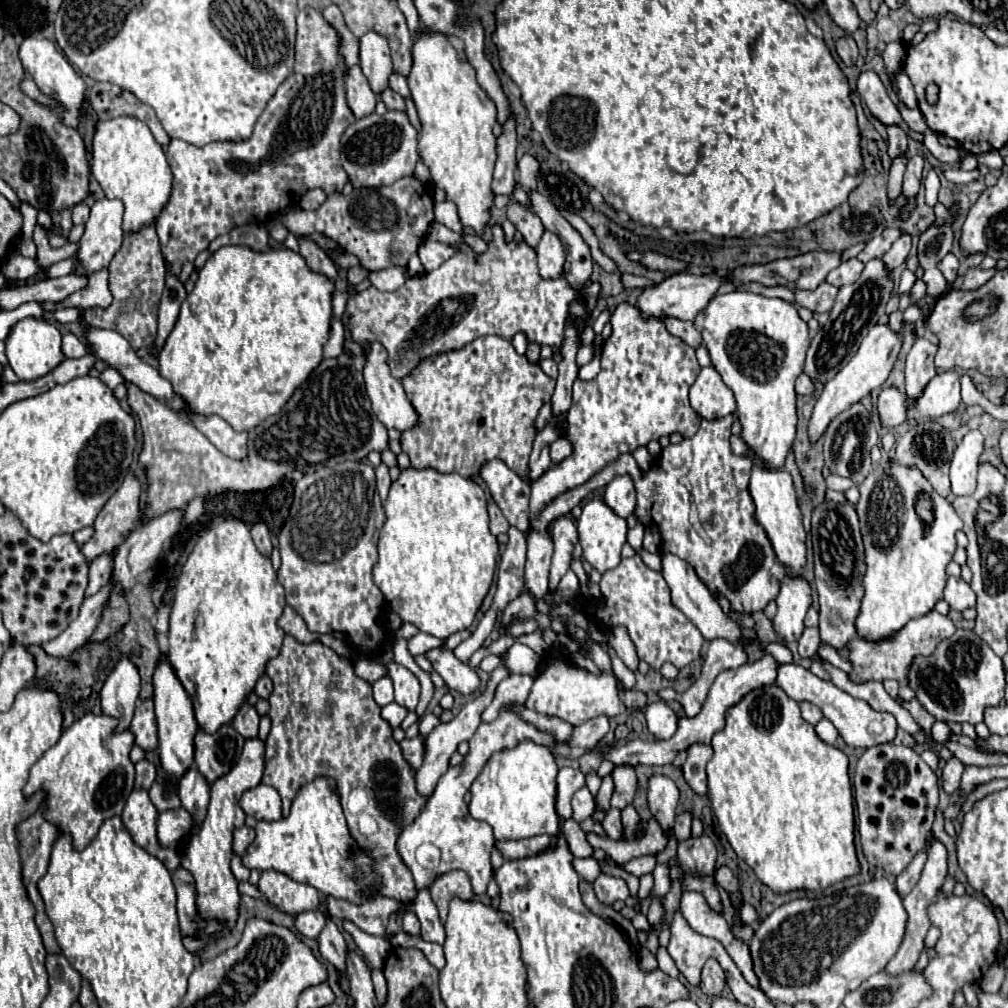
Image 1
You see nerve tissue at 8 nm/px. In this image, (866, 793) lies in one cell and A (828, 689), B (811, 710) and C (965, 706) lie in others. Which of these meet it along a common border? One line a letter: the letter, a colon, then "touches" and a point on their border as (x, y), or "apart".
A: touches (878, 744)
B: apart
C: apart

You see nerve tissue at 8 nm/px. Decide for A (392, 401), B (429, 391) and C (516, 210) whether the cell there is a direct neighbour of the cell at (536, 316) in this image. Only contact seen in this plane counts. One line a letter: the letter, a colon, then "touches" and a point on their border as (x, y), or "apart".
A: touches (385, 359)
B: touches (456, 349)
C: touches (528, 245)

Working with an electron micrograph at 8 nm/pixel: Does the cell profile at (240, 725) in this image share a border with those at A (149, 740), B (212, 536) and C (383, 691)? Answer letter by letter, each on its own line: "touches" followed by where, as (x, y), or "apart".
A: apart
B: touches (237, 711)
C: apart

